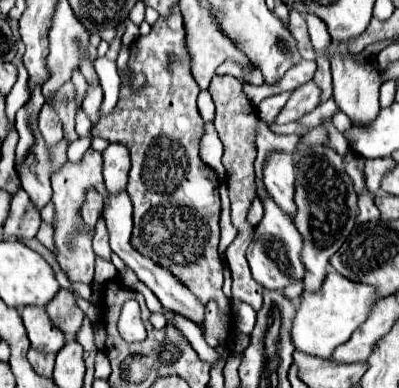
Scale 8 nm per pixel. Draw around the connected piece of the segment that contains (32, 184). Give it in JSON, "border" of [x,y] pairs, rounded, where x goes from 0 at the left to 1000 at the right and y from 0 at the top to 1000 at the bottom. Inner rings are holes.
{"border":[[[80,299],[80,335],[90,351],[90,376],[70,412],[45,433],[55,485],[70,495],[75,515],[105,541],[130,515],[130,479],[125,479],[125,443],[150,433],[165,418],[165,361],[155,361],[135,387],[115,387],[95,335],[90,335],[90,299]]]}

